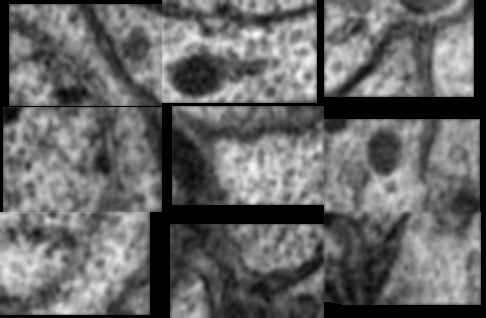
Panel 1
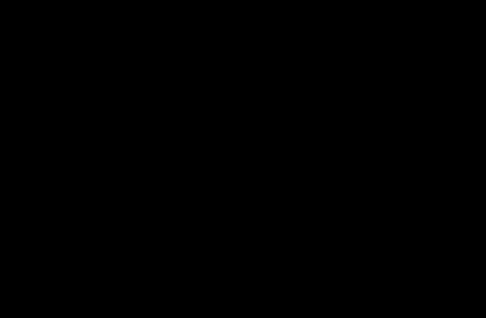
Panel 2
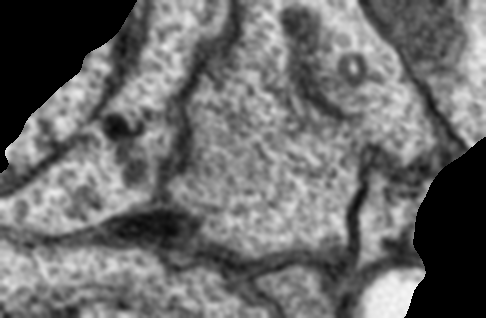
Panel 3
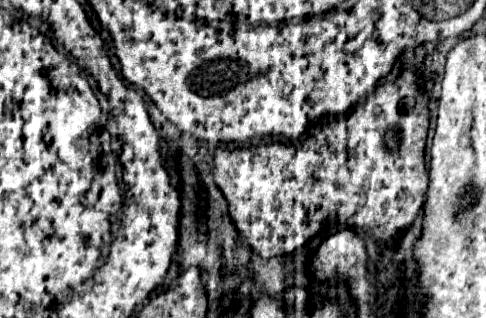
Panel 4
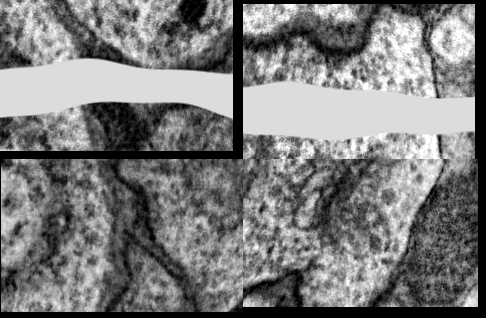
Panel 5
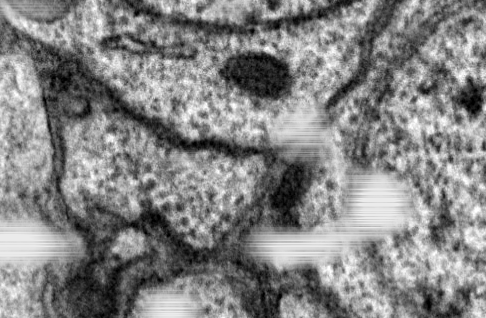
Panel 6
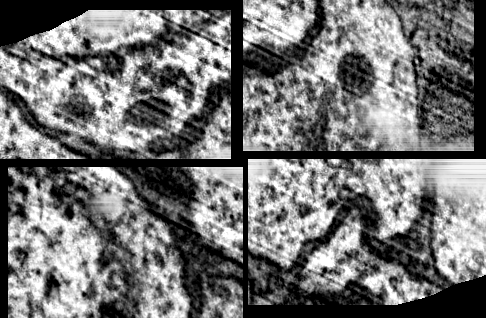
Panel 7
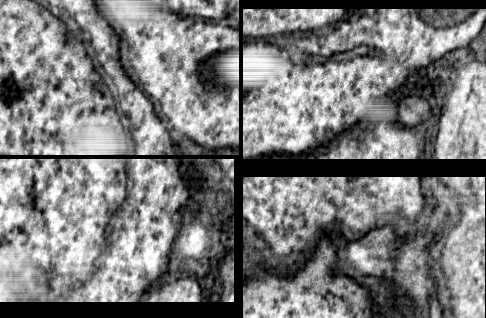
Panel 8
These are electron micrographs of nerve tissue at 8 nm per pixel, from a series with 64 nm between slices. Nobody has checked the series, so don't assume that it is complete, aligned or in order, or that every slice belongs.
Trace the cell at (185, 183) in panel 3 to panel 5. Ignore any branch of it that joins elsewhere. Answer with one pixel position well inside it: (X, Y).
(235, 251)

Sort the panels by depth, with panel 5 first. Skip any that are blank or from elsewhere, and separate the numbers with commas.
5, 3, 7, 1, 4, 6, 8

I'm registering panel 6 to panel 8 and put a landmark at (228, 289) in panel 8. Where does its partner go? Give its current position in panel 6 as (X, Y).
(248, 305)

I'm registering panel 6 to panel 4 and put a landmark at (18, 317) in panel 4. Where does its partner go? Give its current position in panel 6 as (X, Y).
(467, 317)

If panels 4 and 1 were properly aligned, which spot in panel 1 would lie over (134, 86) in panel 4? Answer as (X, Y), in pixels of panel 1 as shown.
(142, 89)

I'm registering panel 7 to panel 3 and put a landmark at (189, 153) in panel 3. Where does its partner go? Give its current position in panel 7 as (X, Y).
(190, 132)

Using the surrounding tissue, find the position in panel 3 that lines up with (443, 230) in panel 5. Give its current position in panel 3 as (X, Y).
(397, 10)

